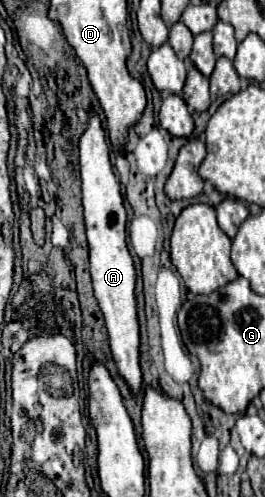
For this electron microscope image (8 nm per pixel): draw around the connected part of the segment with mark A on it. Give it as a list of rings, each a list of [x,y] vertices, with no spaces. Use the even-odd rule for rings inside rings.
[[[95,113],[89,117],[87,131],[81,135],[79,143],[79,159],[81,159],[81,179],[83,179],[83,209],[85,209],[85,229],[89,241],[89,257],[91,257],[91,277],[97,303],[103,311],[105,325],[109,331],[111,353],[117,363],[121,377],[131,387],[133,395],[141,389],[141,367],[139,367],[139,323],[137,323],[137,303],[135,303],[135,265],[133,257],[127,249],[127,213],[123,207],[121,185],[113,173],[109,161],[109,145],[105,139],[105,131]]]

